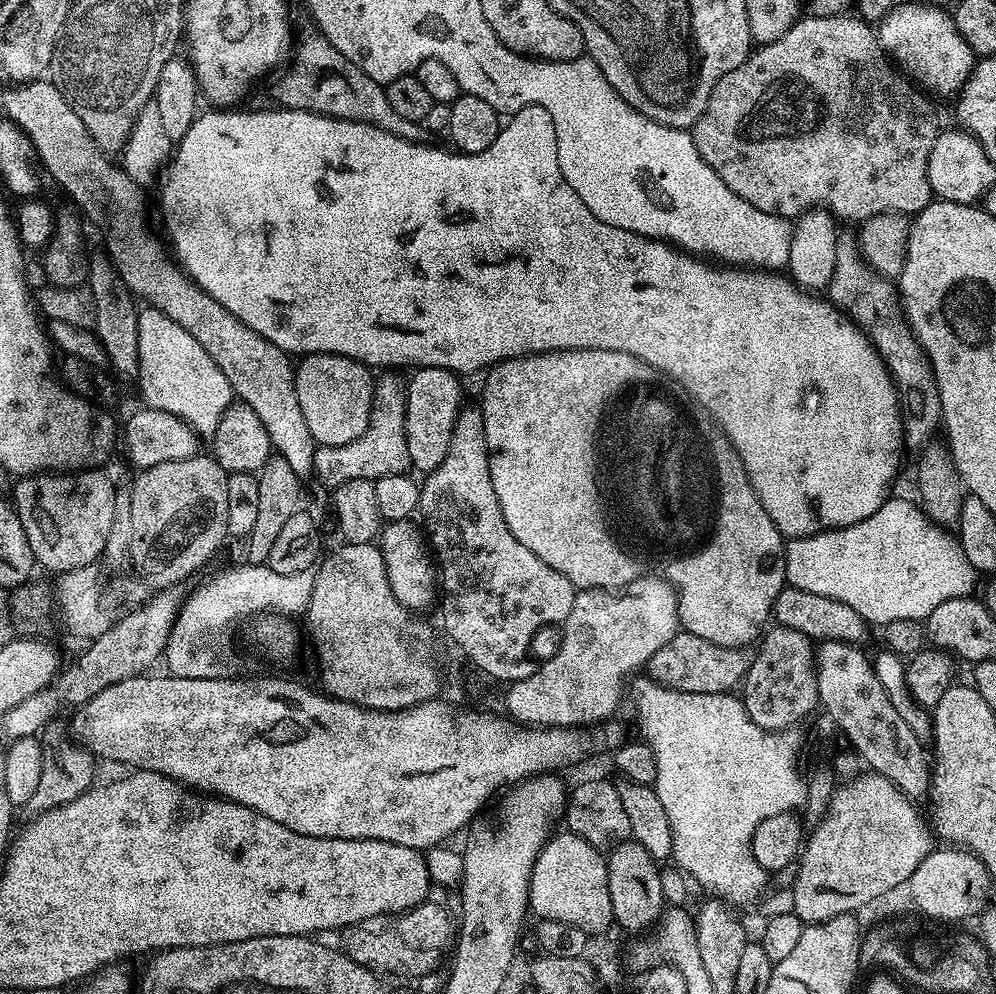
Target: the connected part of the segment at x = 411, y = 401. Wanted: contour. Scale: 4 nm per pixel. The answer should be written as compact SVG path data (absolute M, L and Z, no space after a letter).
M417 368L411 373L412 377L407 377L406 380L406 446L410 449L410 462L415 471L420 471L420 474L433 472L442 462L442 458L446 458L446 450L450 447L450 434L454 434L454 422L458 418L462 401L460 401L460 380L461 377L457 373L446 370L445 368Z

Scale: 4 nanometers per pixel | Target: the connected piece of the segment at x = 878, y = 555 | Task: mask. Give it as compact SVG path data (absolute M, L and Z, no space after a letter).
M889 498L885 500L883 506L878 510L874 510L874 514L870 518L862 518L862 522L858 522L854 526L830 528L816 532L812 536L797 536L789 539L784 549L784 578L791 587L798 590L810 590L810 594L818 594L822 598L834 598L838 602L846 602L846 606L850 606L850 610L858 610L860 617L867 620L869 625L872 626L876 626L876 624L877 626L883 626L899 620L919 620L924 622L927 621L928 615L934 609L942 606L942 602L950 602L950 598L971 597L975 593L972 591L976 588L978 573L975 568L970 566L959 539L953 533L951 536L948 532L951 531L947 527L933 523L931 517L924 512L919 503L914 502L914 504L911 504L908 500Z

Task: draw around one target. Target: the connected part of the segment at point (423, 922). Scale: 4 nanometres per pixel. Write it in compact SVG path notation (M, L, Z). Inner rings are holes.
M428 900L407 912L376 915L339 929L340 938L336 944L352 962L366 966L377 975L399 974L402 978L418 978L439 964L453 934L447 912L434 900Z

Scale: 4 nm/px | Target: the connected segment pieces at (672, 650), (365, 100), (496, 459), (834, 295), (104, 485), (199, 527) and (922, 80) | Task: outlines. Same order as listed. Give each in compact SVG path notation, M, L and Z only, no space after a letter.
M683 630L677 631L674 638L670 638L670 642L666 642L666 646L662 646L662 650L658 650L658 654L650 657L646 665L646 672L651 679L655 680L663 688L672 688L678 692L689 692L690 694L718 694L719 692L732 692L733 689L743 681L744 675L748 672L748 668L752 664L753 653L748 648L727 648L726 646L714 646L714 642L706 642L706 638L698 638L698 634L690 634Z
M313 34L301 44L299 41L291 64L292 69L276 84L276 100L280 108L293 108L299 112L312 112L315 116L369 124L415 144L429 143L427 127L406 122L406 118L398 115L390 102L386 102L385 85L374 82L370 74L358 70L358 66L354 66L354 62L350 62L350 58L339 52L325 36Z
M574 348L570 352L539 352L533 356L519 356L513 360L503 360L487 369L484 380L484 429L486 430L486 446L490 458L490 482L494 482L494 494L498 494L498 506L502 506L502 518L506 518L506 526L510 526L510 534L530 550L530 554L538 554L546 566L558 570L571 582L577 590L585 588L606 588L615 590L625 588L631 580L641 575L642 569L638 560L628 560L628 556L620 556L616 548L612 548L612 540L600 532L600 524L596 524L596 512L592 512L592 476L588 476L588 456L592 456L592 424L596 424L596 412L600 412L600 400L608 396L608 392L616 392L624 380L640 380L640 376L653 376L656 369L646 362L634 358L630 354L611 352L610 350L586 350Z
M841 231L836 237L836 257L834 258L834 274L826 289L827 299L831 300L845 315L851 317L853 322L868 335L868 341L876 347L882 362L888 367L892 381L896 383L896 393L900 396L900 417L904 420L904 443L909 449L920 450L933 439L936 431L941 427L940 391L936 375L927 350L918 342L904 315L904 302L900 298L900 289L889 277L876 272L864 260L860 252L860 241L855 235Z
M104 470L37 474L17 479L15 484L11 489L16 499L14 507L26 530L32 556L41 569L49 568L54 574L61 574L95 564L103 557L117 490Z
M201 454L194 458L182 458L182 462L161 462L158 466L137 471L136 481L130 484L132 493L130 494L130 518L134 521L134 542L130 542L132 551L132 566L137 577L141 576L152 590L172 590L175 584L183 582L187 576L192 576L216 551L220 548L223 540L229 539L228 535L228 511L230 502L226 498L226 486L228 485L229 473L222 470L222 466L215 458L208 454Z
M899 3L879 23L878 35L885 53L925 91L955 97L967 87L976 55L957 30L948 10L928 4Z

